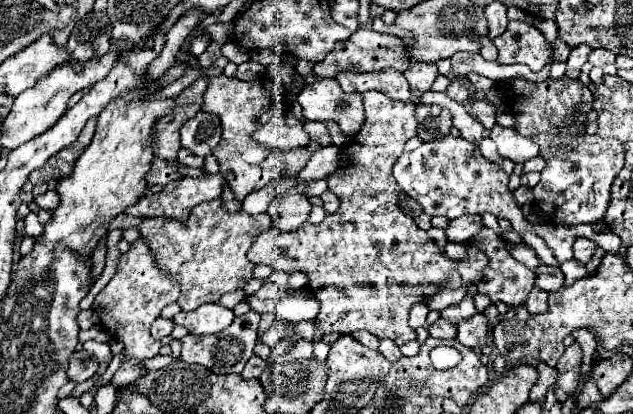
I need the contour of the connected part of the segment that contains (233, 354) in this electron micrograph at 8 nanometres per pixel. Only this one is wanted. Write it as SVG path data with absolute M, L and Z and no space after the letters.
M250 310L244 316L236 316L234 322L226 330L222 330L222 334L212 334L212 336L188 334L182 338L182 360L188 364L200 364L212 370L214 374L240 374L244 370L246 360L254 354L258 322L260 322L260 314Z

